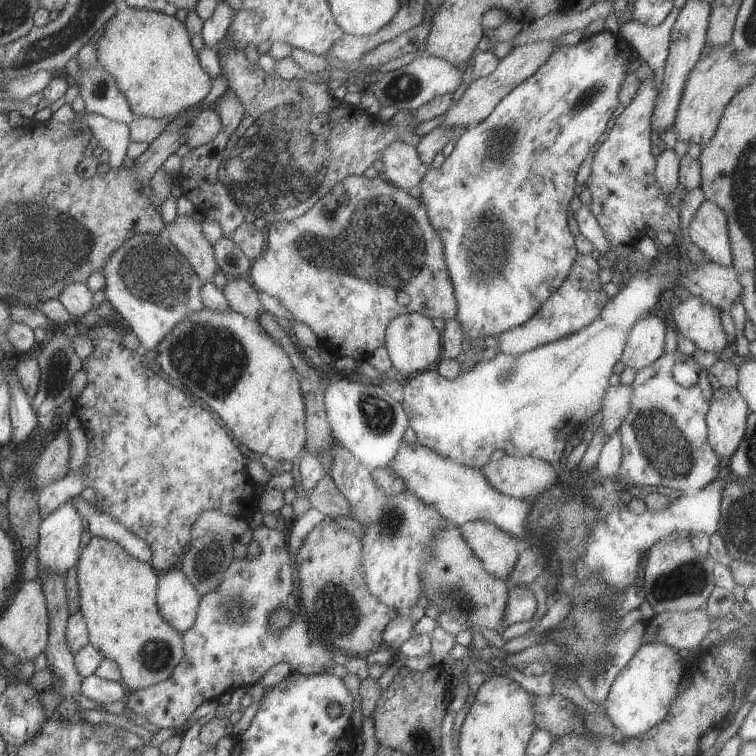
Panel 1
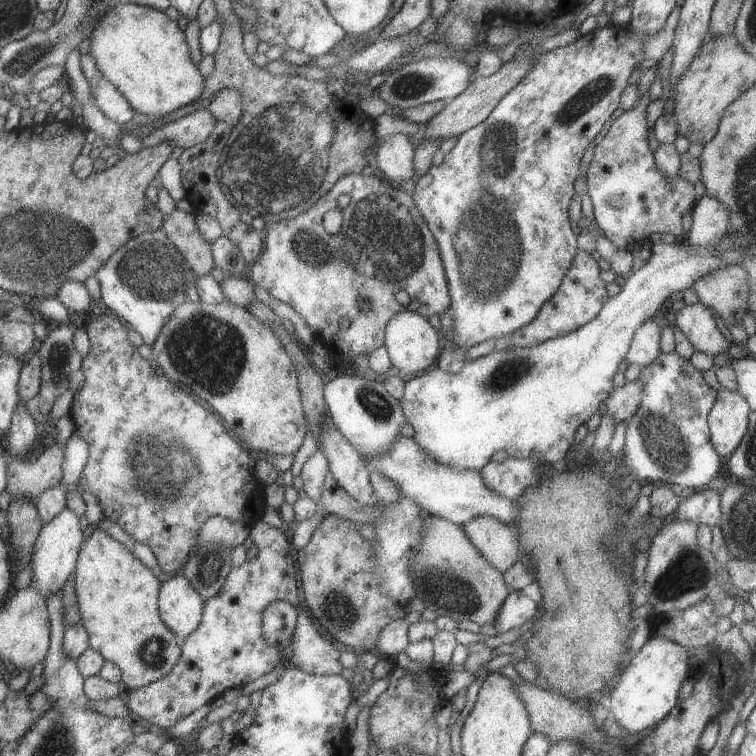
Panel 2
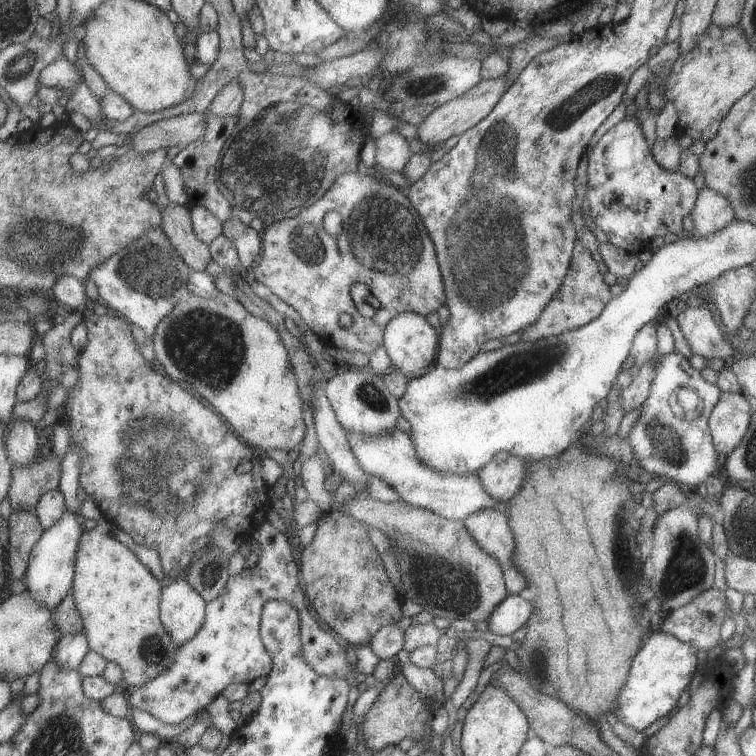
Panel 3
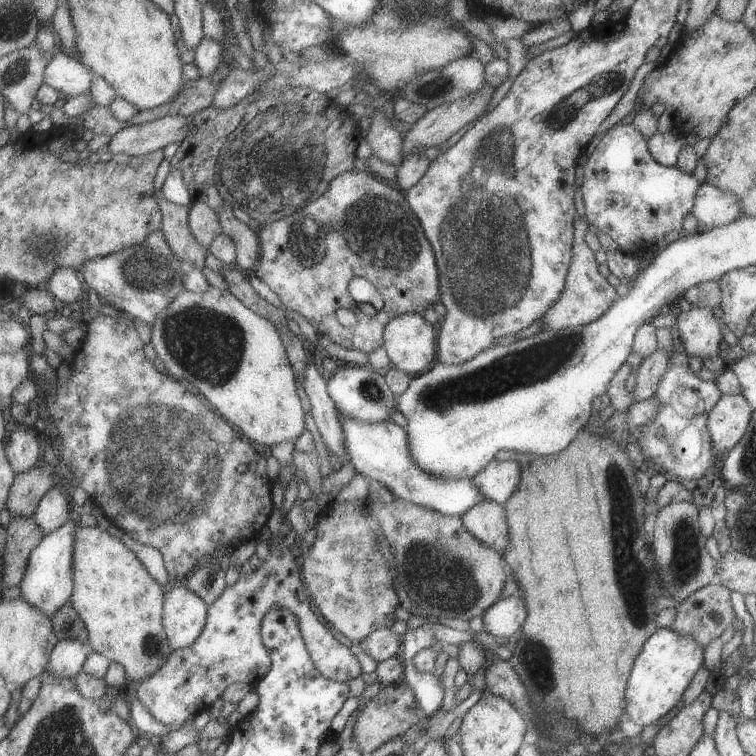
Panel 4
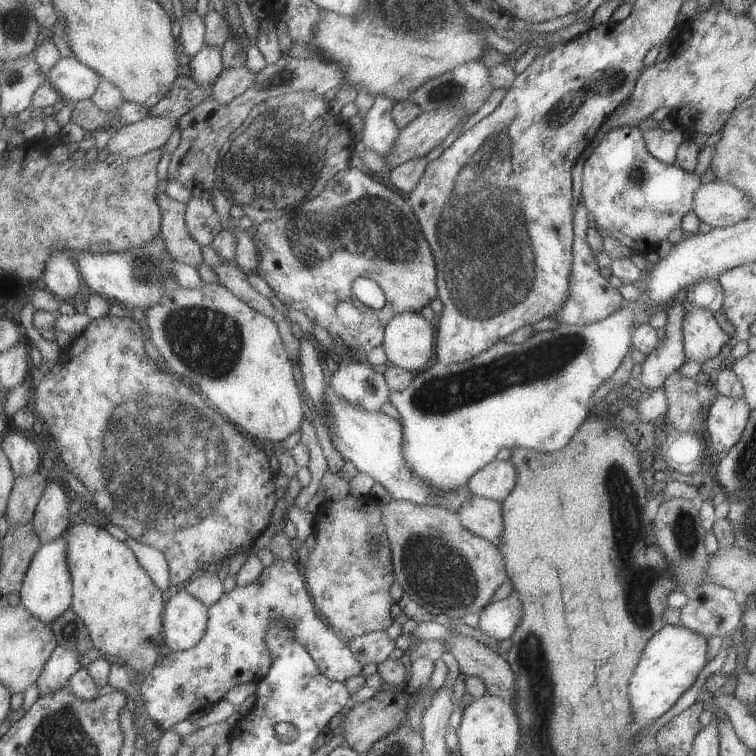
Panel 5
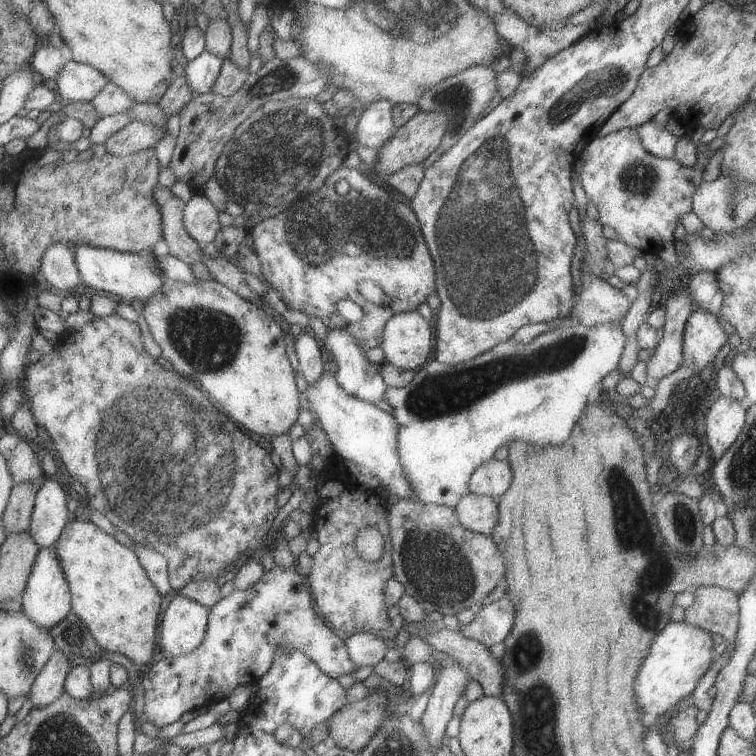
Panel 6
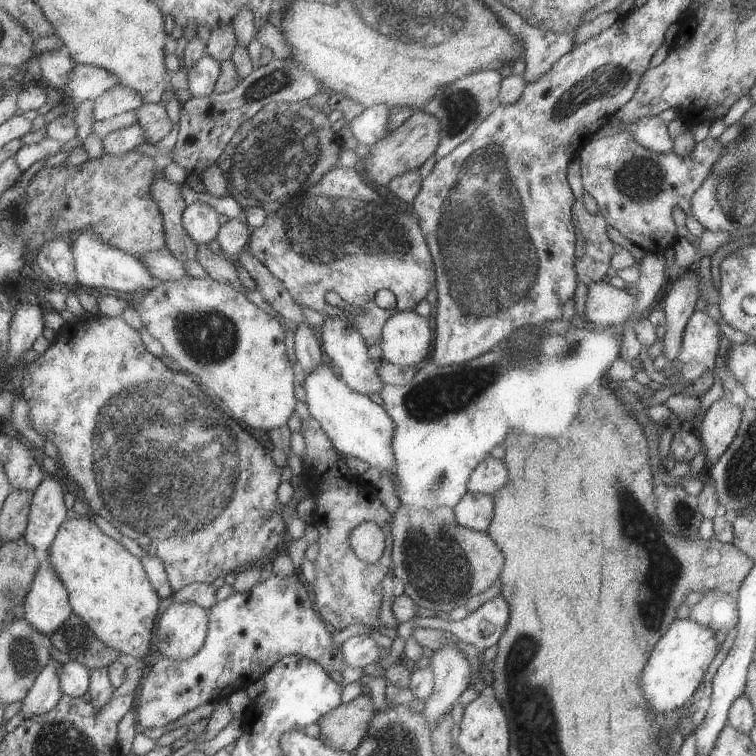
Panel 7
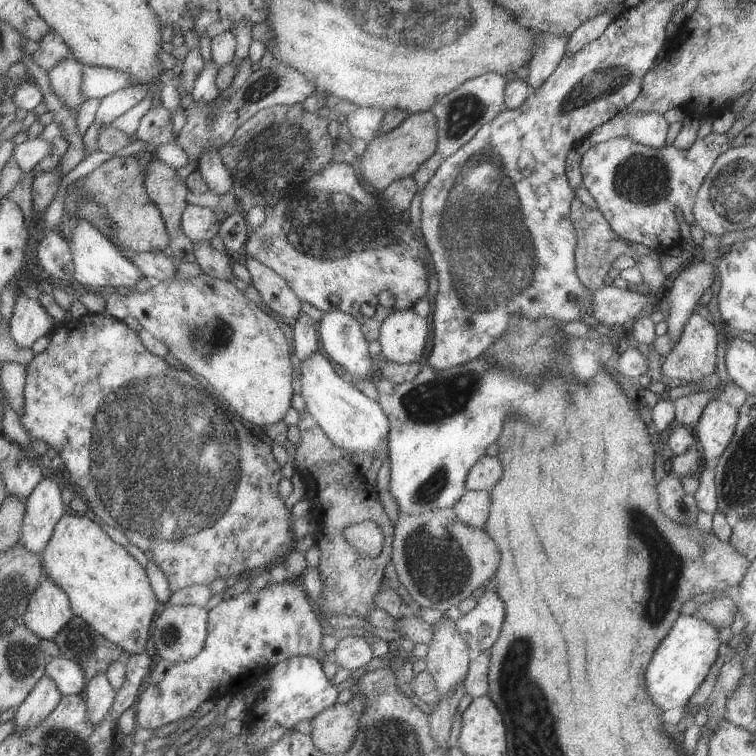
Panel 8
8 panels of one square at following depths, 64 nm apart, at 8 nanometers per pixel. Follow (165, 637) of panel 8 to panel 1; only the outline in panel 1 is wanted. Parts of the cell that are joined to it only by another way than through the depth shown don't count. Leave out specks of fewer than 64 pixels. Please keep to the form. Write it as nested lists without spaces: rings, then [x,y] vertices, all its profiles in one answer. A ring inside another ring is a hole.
[[[181,568],[171,570],[158,581],[160,614],[180,634],[196,624],[200,605],[205,602]]]

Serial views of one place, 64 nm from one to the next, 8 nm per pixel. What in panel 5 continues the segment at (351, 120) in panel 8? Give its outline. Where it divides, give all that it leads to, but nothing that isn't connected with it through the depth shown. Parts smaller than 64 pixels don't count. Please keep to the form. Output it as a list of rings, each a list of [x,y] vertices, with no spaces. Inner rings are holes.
[[[383,95],[374,97],[374,106],[363,115],[364,132],[359,139],[366,148],[387,156],[399,139],[400,129],[394,123],[391,111],[395,102]]]

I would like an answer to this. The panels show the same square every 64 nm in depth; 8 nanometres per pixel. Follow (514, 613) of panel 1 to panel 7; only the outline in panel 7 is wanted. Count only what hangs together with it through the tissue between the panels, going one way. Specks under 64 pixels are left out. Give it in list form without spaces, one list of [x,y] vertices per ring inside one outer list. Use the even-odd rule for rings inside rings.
[[[498,596],[490,602],[482,604],[476,612],[470,616],[455,621],[444,621],[439,617],[415,618],[406,623],[400,623],[397,636],[404,640],[413,636],[419,628],[442,630],[455,635],[464,643],[474,646],[480,651],[484,651],[500,641],[510,618],[510,608],[504,596]]]

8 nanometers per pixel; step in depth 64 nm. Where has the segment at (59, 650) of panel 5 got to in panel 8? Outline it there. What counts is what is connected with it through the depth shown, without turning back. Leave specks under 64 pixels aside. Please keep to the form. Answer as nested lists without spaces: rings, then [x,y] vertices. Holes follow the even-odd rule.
[[[42,676],[24,703],[15,710],[16,732],[36,727],[58,707],[62,695],[56,684],[52,677]]]

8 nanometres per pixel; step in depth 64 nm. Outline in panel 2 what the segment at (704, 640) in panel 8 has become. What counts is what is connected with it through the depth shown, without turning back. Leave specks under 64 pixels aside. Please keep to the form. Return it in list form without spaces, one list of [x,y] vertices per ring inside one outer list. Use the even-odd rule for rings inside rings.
[[[651,636],[638,654],[618,676],[610,692],[610,710],[622,728],[636,734],[662,722],[678,704],[679,690],[686,678],[691,677],[688,648],[666,636]]]

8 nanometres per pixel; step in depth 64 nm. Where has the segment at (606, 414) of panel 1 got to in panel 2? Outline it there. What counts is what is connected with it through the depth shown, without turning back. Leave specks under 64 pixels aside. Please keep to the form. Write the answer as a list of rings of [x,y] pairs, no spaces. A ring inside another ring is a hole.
[[[640,378],[630,381],[622,387],[614,387],[606,400],[607,414],[614,416],[616,423],[630,418],[640,406],[642,388],[644,386],[642,386]]]

